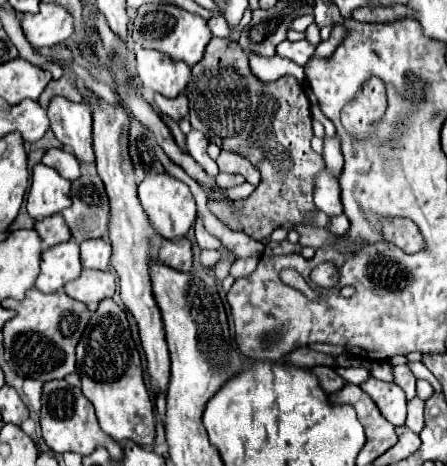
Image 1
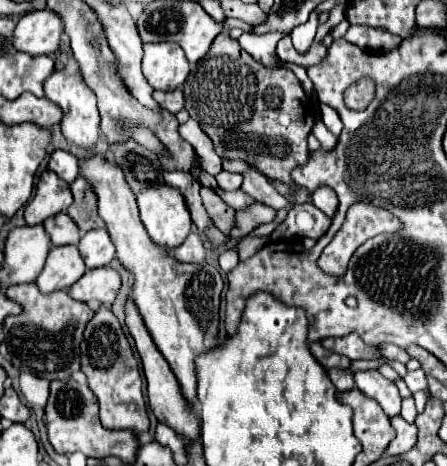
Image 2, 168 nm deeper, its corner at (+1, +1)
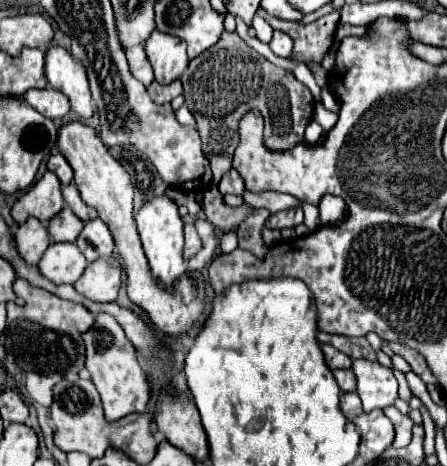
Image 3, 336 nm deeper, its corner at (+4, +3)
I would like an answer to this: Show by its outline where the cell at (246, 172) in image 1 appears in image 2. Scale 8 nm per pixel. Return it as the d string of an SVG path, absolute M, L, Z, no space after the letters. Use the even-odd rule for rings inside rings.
M248 167L242 173L244 181L242 181L242 191L246 191L250 197L254 197L258 203L270 205L274 209L282 209L288 207L288 201L274 189L274 185L268 181L268 177L264 173L260 173L254 167Z

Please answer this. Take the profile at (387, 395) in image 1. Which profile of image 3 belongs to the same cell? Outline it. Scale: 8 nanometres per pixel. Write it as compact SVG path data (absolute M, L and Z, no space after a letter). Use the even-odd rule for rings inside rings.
M353 359L353 373L357 377L357 393L359 393L361 401L363 401L363 409L365 411L385 409L385 407L393 405L393 401L397 399L397 379L395 379L391 367L383 367L377 361Z

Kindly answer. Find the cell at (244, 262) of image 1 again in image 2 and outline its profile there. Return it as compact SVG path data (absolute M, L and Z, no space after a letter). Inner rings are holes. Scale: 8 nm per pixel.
M244 237L240 241L240 247L238 247L238 255L240 255L240 261L246 261L250 259L258 249L264 247L264 243L268 241L268 237Z

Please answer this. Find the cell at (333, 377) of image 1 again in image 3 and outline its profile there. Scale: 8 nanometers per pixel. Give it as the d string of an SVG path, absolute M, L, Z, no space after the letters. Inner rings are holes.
M337 369L337 371L333 371L333 375L335 375L343 393L355 391L355 373L351 369Z

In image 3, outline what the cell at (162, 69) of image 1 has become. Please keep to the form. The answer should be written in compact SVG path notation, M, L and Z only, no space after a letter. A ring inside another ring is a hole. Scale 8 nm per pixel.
M153 31L145 43L145 51L155 71L155 79L163 85L179 79L187 69L189 57L185 51L185 41L181 41L179 37Z

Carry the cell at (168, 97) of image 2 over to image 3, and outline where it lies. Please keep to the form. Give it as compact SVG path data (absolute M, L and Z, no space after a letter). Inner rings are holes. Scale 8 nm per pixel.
M177 79L177 81L173 81L173 83L169 83L169 85L161 85L161 83L157 83L157 81L153 81L149 87L147 87L147 93L151 95L151 99L155 101L155 103L169 103L171 99L175 99L177 95L181 95L183 93L183 89L181 89L181 81Z

